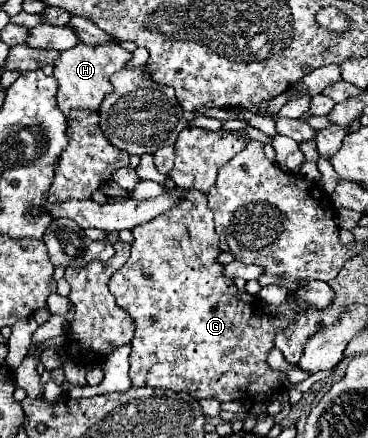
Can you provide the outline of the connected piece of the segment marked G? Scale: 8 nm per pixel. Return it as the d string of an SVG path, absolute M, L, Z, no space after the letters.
M187 190L177 206L151 222L135 226L131 246L131 256L111 276L109 290L117 304L125 308L137 324L129 356L133 386L167 388L175 392L185 390L197 400L215 398L219 402L231 402L245 396L253 398L259 392L271 396L275 386L283 386L281 378L285 378L285 374L269 368L265 358L273 348L275 334L295 320L295 304L283 302L281 306L271 306L259 296L237 290L229 278L223 278L223 266L215 262L221 250L215 248L213 210L207 206L205 192Z

